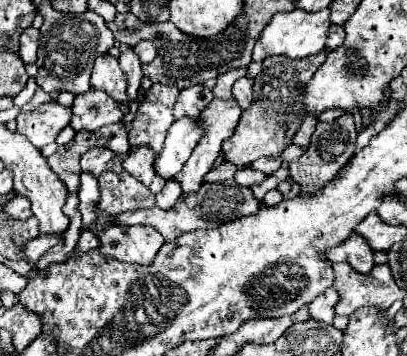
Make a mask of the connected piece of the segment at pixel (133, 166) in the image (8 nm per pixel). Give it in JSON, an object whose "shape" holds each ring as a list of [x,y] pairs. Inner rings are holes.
{"shape":[[[139,145],[129,151],[129,155],[123,159],[123,169],[139,179],[143,185],[147,185],[153,193],[159,193],[165,185],[165,179],[161,179],[153,169],[155,151],[149,145]]]}

